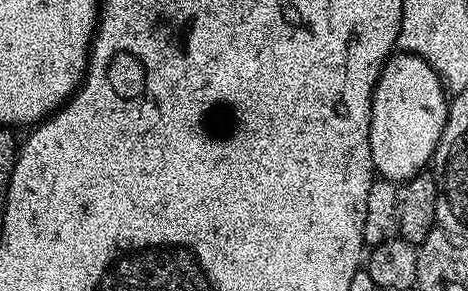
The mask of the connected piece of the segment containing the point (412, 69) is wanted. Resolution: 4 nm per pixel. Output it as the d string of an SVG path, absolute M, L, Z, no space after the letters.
M405 52L387 58L374 89L370 147L375 171L395 184L423 173L431 165L447 113L448 90L429 63Z

